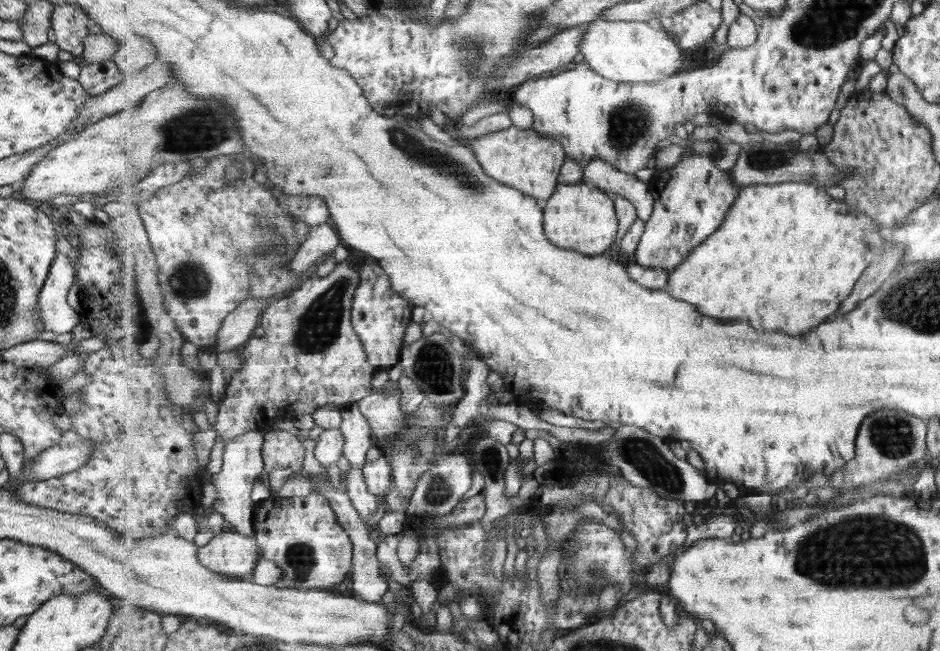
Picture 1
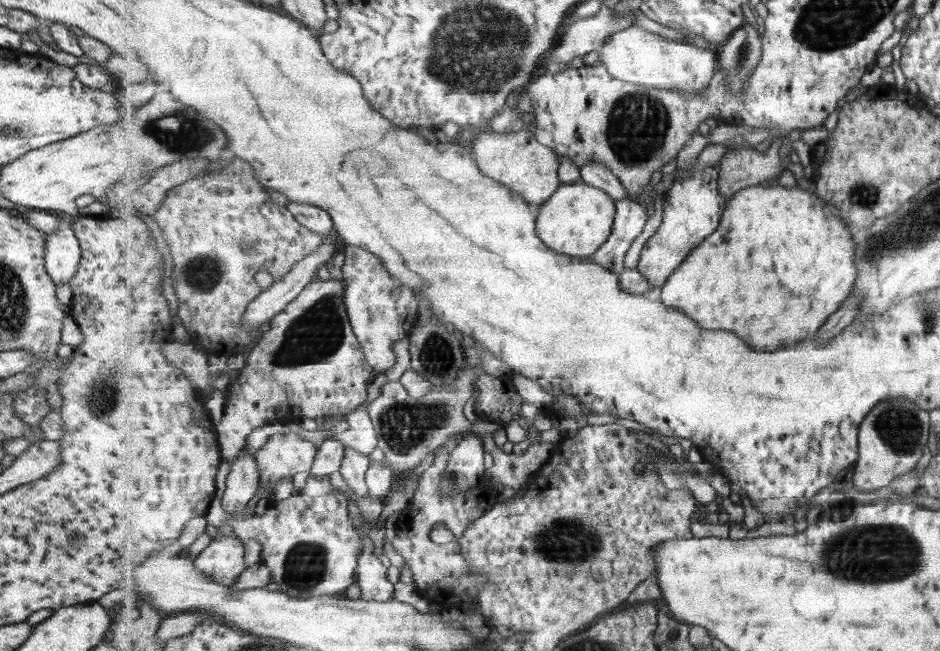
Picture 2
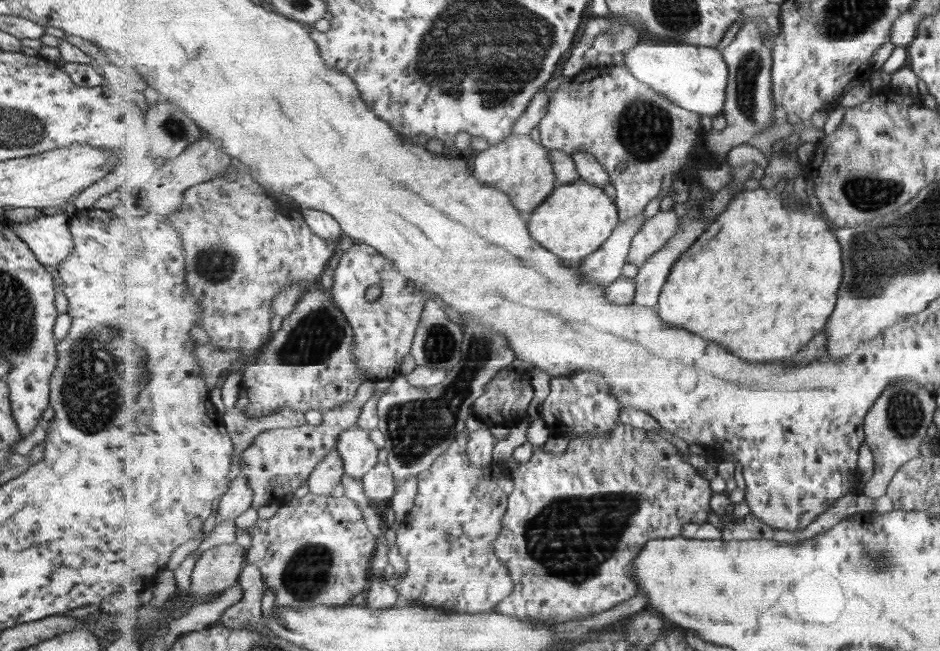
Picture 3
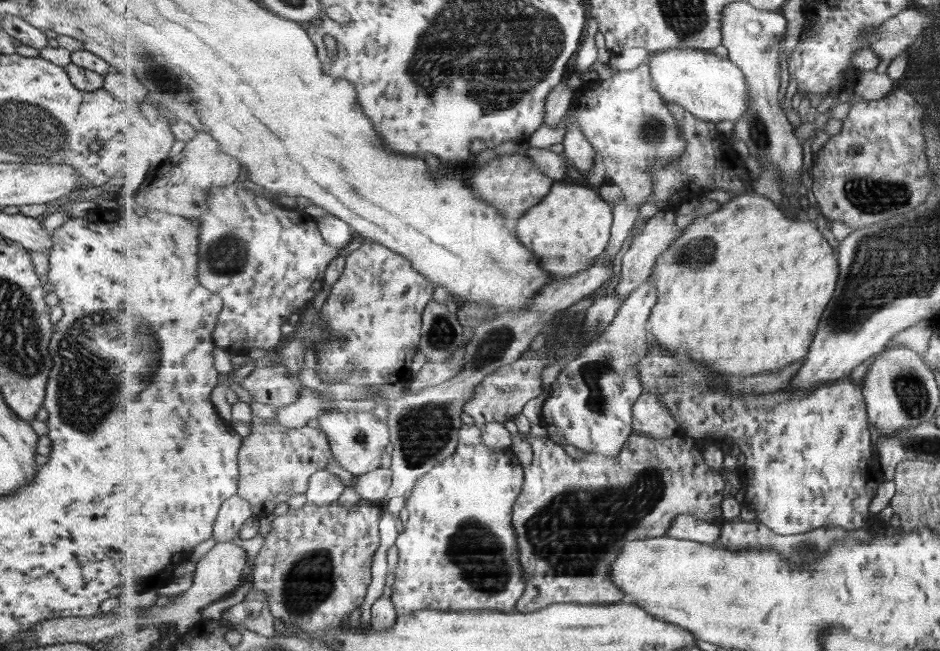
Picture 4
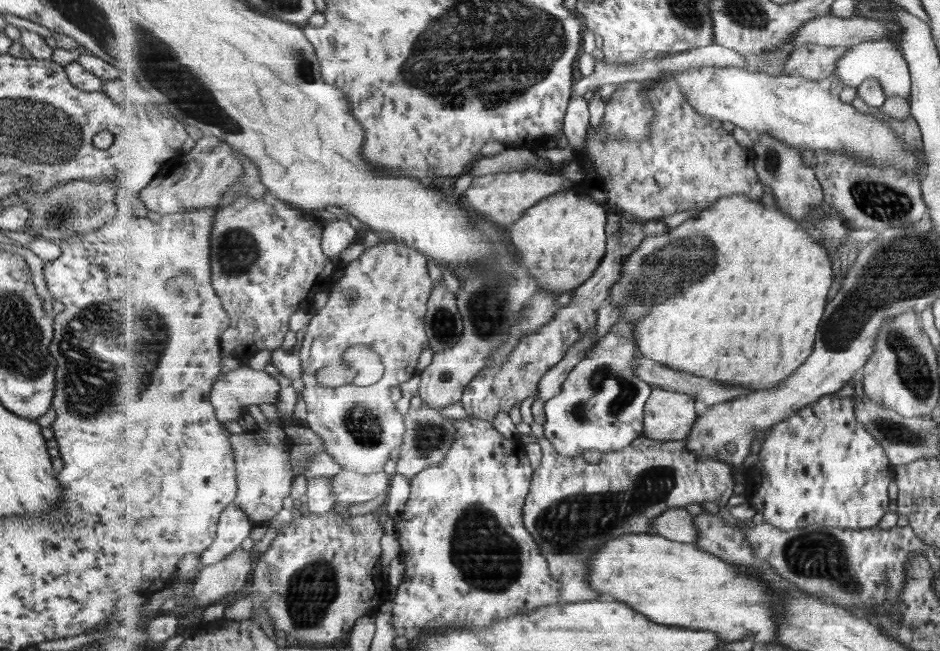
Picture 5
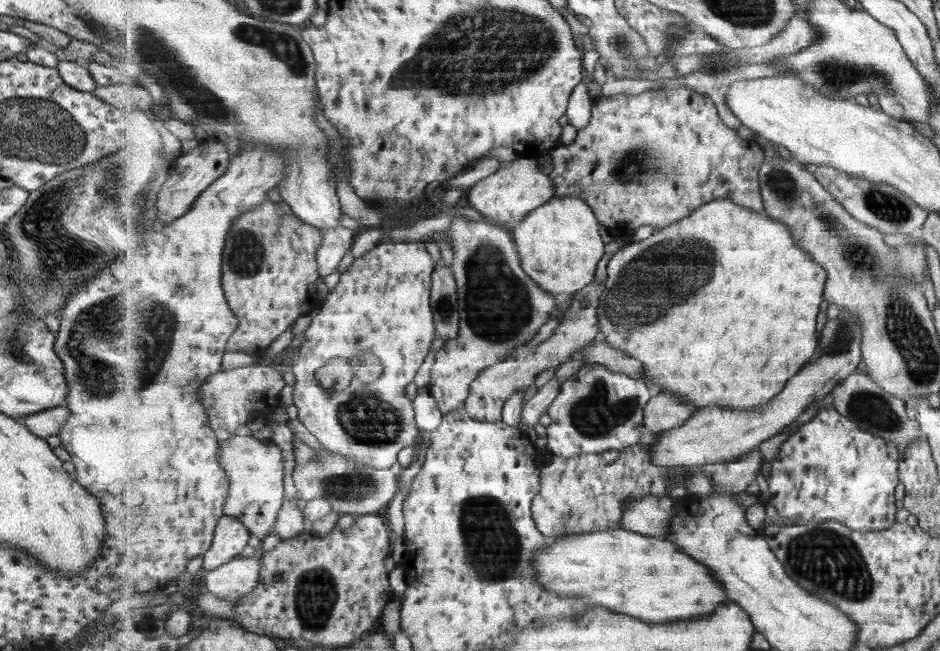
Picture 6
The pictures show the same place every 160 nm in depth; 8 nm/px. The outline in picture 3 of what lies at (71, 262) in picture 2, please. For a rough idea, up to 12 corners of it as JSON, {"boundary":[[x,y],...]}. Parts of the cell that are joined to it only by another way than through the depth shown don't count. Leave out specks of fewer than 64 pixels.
{"boundary":[[65,213],[8,221],[43,267],[58,268],[73,241]]}

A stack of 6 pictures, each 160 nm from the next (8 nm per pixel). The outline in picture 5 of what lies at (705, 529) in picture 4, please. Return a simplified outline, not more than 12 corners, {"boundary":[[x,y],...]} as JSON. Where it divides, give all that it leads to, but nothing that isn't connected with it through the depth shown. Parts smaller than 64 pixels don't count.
{"boundary":[[684,508],[654,518],[653,535],[677,542],[699,540],[694,516]]}

